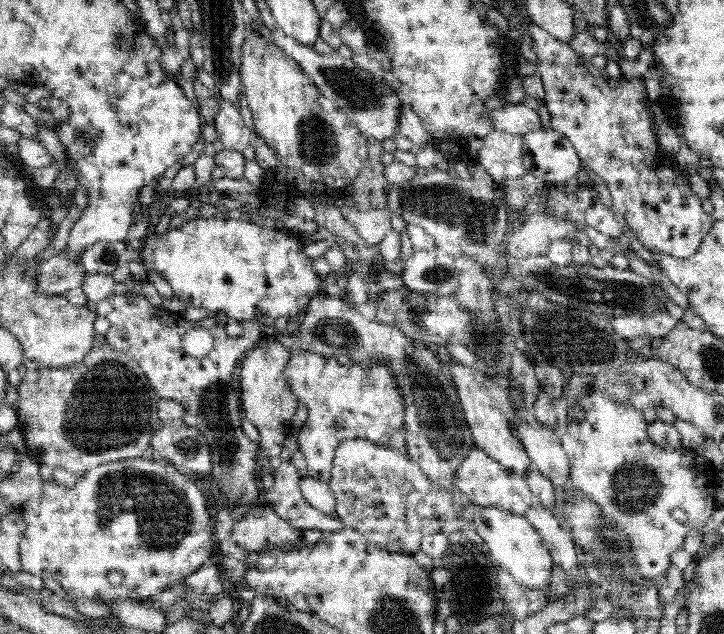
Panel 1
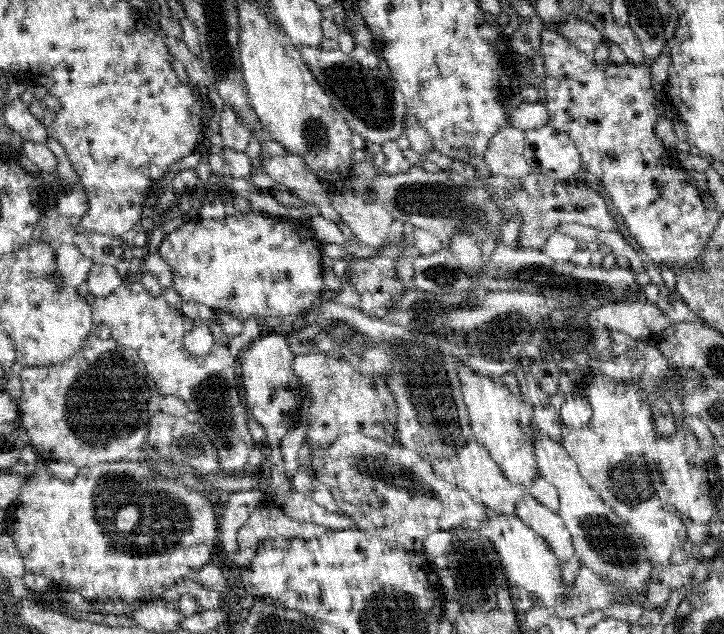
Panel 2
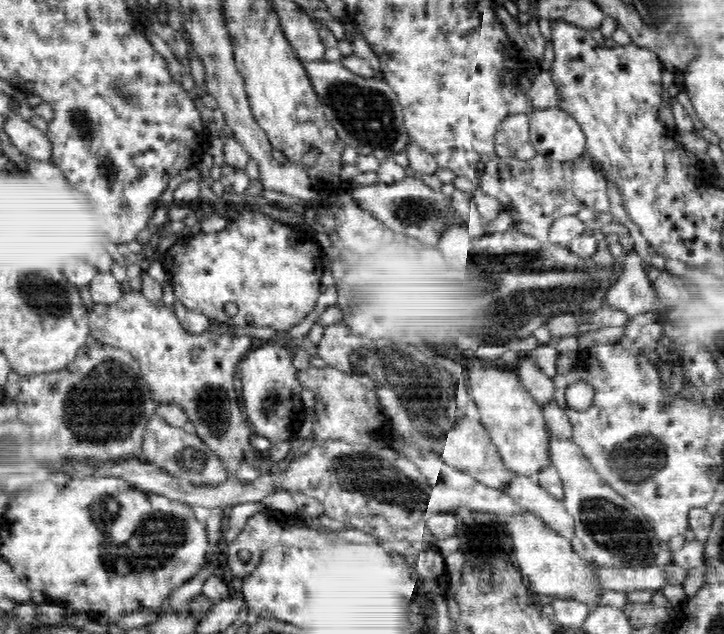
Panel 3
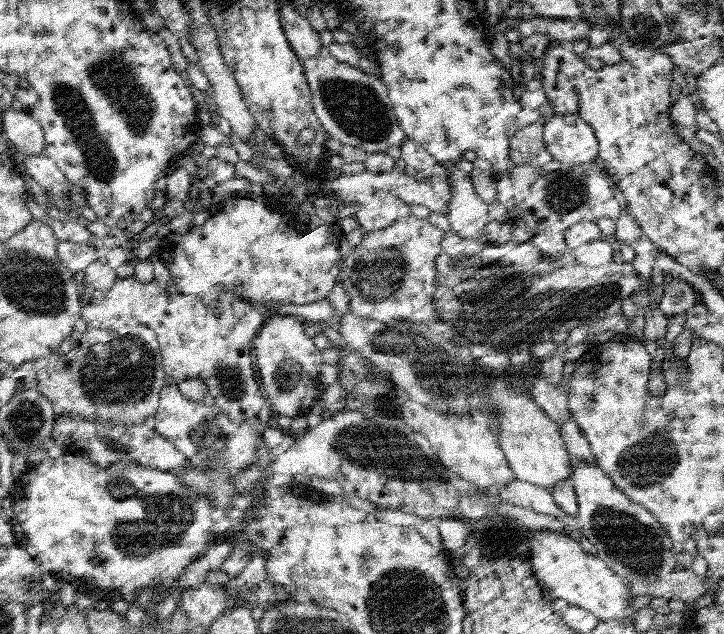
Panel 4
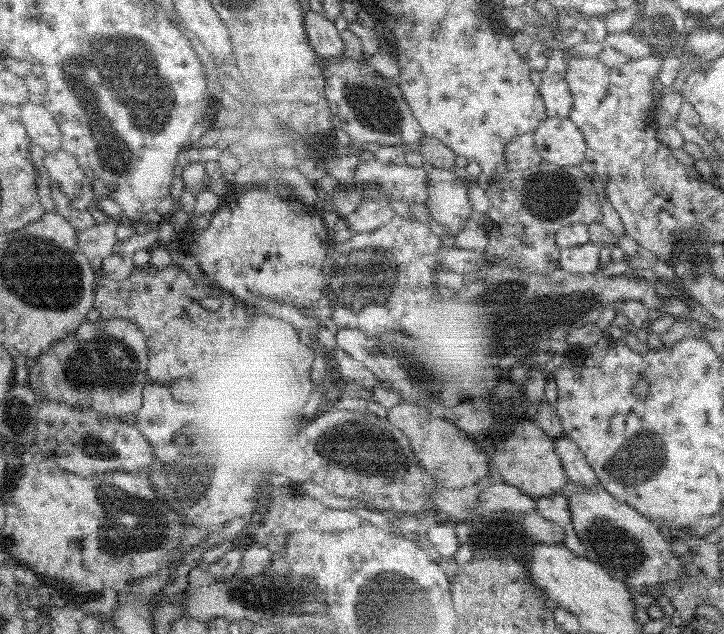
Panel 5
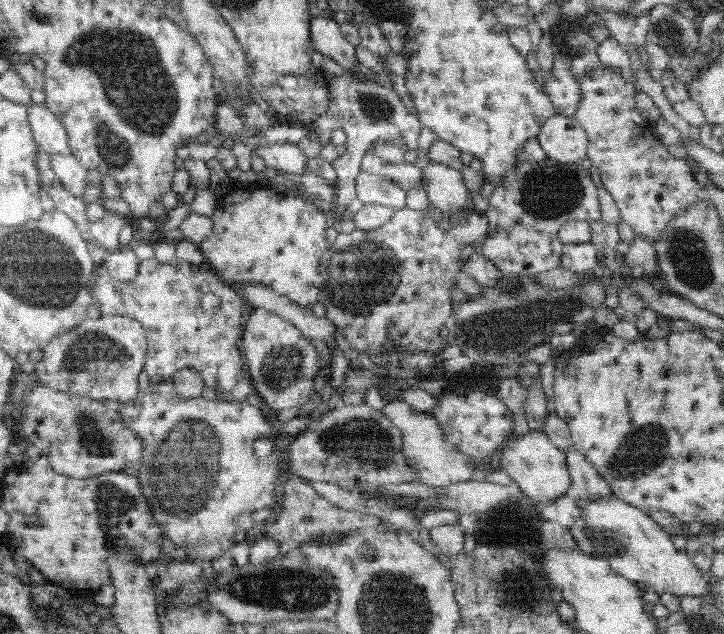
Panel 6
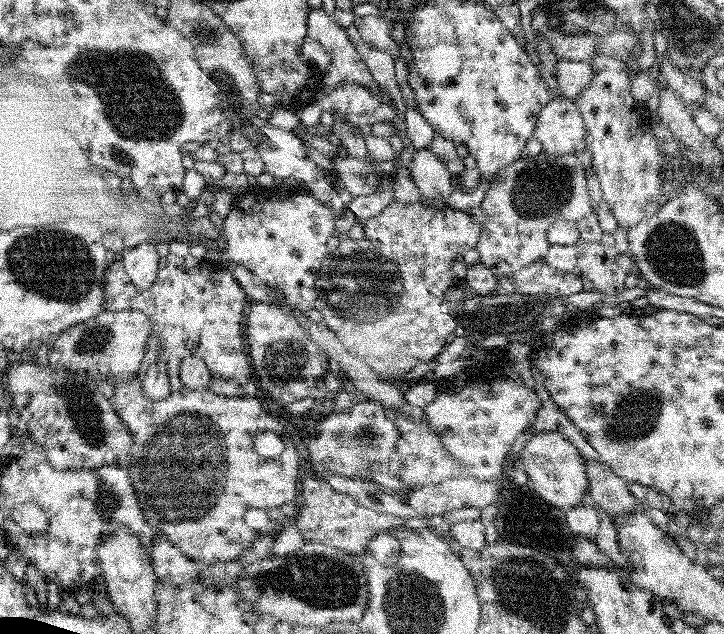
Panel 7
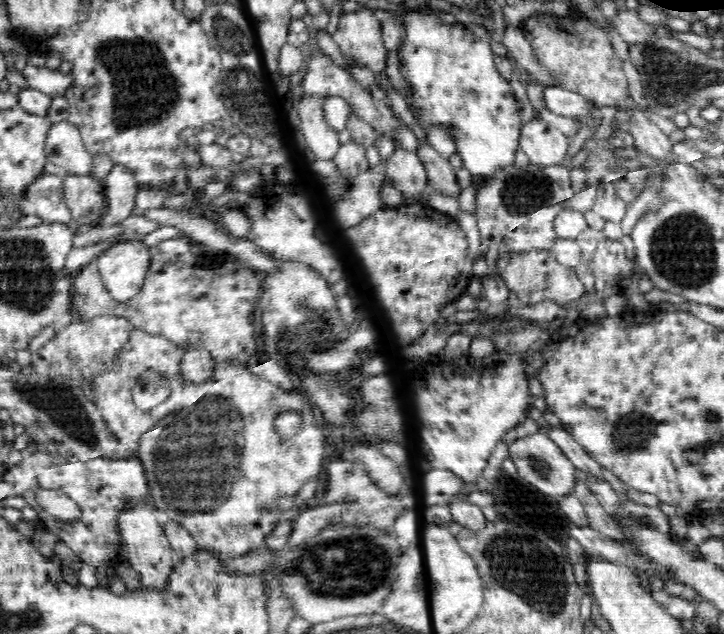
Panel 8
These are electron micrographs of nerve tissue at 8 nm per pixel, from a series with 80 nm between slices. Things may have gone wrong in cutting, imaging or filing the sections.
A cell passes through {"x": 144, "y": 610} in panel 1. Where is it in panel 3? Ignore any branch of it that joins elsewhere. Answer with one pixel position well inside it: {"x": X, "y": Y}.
{"x": 174, "y": 629}

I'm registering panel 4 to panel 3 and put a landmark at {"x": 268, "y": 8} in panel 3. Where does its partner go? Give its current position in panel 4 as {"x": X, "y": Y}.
{"x": 258, "y": 0}

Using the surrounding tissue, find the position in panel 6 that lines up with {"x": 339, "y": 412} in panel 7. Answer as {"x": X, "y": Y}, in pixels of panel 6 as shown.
{"x": 337, "y": 410}

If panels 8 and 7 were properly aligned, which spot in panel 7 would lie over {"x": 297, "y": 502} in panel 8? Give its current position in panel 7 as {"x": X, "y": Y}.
{"x": 286, "y": 512}

